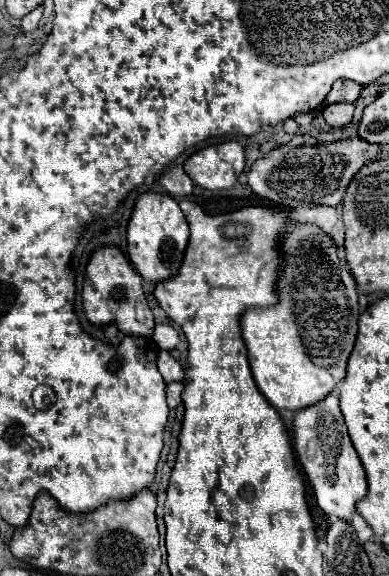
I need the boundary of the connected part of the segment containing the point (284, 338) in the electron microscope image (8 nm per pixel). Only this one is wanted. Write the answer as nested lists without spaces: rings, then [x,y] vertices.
[[[292,222],[282,242],[282,254],[286,256],[280,282],[278,304],[270,308],[250,308],[242,316],[242,336],[248,348],[250,366],[258,390],[276,410],[298,412],[310,404],[324,400],[346,376],[346,362],[358,334],[358,292],[352,274],[338,260],[326,232],[312,224]]]

